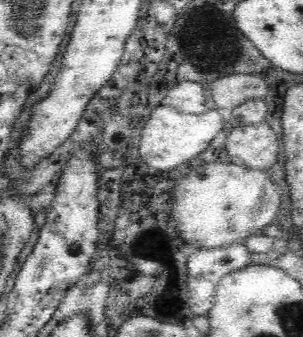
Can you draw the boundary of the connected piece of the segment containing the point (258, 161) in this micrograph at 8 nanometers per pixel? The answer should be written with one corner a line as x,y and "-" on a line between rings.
265,120
258,123
250,123
250,125
229,127
228,132
225,139
225,147
228,149
228,153
232,157
238,157
244,161
246,165
250,165
250,168
266,171
278,159
278,137

